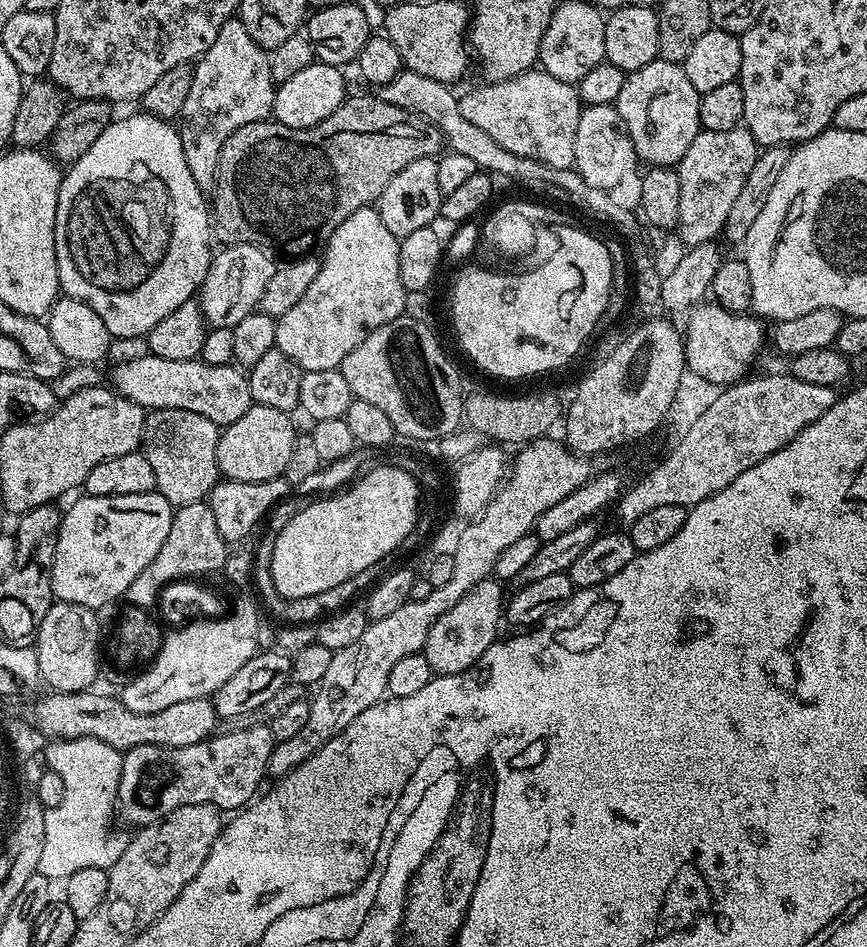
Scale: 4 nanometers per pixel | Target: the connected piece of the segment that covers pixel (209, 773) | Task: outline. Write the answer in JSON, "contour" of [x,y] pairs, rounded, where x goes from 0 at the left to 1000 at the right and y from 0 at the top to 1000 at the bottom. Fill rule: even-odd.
{"contour":[[[308,763],[291,765],[287,769],[275,770],[273,773],[256,773],[224,788],[155,788],[149,794],[142,795],[141,817],[134,839],[137,865],[140,862],[148,870],[170,872],[181,870],[183,866],[205,855],[205,851],[216,849],[246,849],[255,855],[277,855],[290,849],[301,835],[300,827],[309,819],[311,796],[318,791],[321,784],[314,778],[314,770]]]}

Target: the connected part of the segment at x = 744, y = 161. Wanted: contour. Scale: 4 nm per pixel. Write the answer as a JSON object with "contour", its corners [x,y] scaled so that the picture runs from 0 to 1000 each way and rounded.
{"contour":[[[857,133],[842,138],[809,136],[802,144],[780,175],[785,193],[780,247],[783,247],[789,259],[798,261],[820,257],[834,244],[837,229],[875,162],[875,152]]]}

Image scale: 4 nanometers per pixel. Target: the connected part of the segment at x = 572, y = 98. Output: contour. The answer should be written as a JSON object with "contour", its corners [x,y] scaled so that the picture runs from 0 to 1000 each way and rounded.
{"contour":[[[610,74],[587,84],[554,87],[528,106],[533,125],[565,141],[574,154],[607,167],[616,167],[636,177],[660,177],[662,150],[667,138],[671,107],[668,96],[653,87],[644,87],[632,76]]]}

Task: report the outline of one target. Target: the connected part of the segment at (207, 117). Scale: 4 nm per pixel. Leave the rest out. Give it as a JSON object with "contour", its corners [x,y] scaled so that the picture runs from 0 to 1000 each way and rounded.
{"contour":[[[276,19],[263,21],[251,32],[251,40],[247,40],[247,49],[238,53],[221,72],[219,99],[215,99],[212,114],[205,124],[205,138],[210,146],[210,163],[215,167],[215,175],[219,175],[219,184],[224,192],[236,203],[243,204],[249,196],[251,171],[256,163],[256,154],[270,137],[279,133],[288,133],[288,129],[308,127],[314,122],[314,113],[318,102],[318,90],[314,88],[311,78],[311,59],[293,40],[288,40],[288,32]]]}

